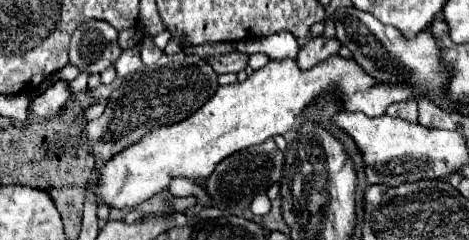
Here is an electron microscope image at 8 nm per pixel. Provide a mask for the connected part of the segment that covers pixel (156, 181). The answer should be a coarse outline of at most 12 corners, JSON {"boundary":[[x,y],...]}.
{"boundary":[[339,54],[269,60],[189,118],[101,162],[93,196],[135,208],[171,178],[289,132],[329,88],[345,112],[421,100]]}

